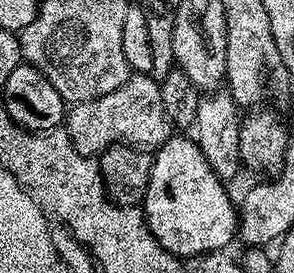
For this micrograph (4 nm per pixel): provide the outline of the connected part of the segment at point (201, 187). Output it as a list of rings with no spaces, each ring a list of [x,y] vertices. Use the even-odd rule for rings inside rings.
[[[175,133],[154,152],[151,177],[141,204],[153,237],[169,253],[180,257],[202,257],[209,251],[230,248],[239,229],[237,203],[231,200],[224,180],[209,165],[198,142]]]

